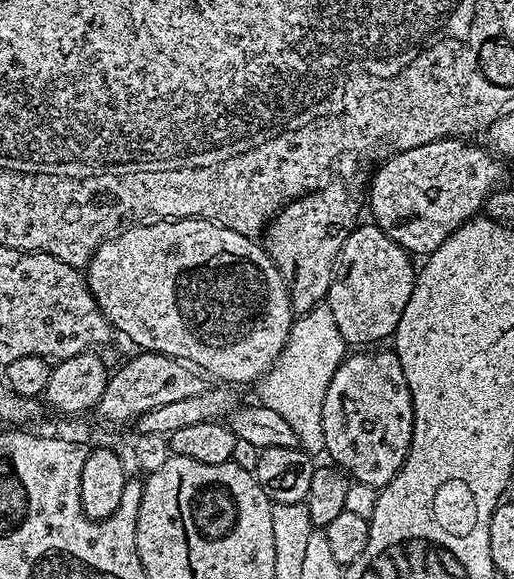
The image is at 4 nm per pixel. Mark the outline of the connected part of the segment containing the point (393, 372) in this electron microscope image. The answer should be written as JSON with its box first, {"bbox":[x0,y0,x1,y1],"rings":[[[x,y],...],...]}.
{"bbox":[321,349,413,489],"rings":[[[371,349],[368,355],[348,354],[344,358],[343,364],[337,369],[337,373],[333,373],[333,381],[329,381],[329,389],[325,389],[325,405],[321,405],[321,429],[325,433],[325,445],[323,451],[328,455],[330,462],[334,464],[339,471],[346,473],[354,482],[364,483],[376,489],[382,489],[389,481],[393,481],[393,477],[401,469],[401,465],[405,461],[405,457],[409,453],[409,445],[411,444],[411,422],[413,421],[413,409],[411,408],[411,394],[409,393],[409,385],[405,385],[405,373],[401,373],[401,361],[396,357],[394,350],[375,351],[379,349]]]}

